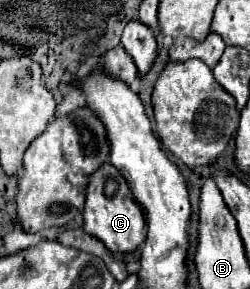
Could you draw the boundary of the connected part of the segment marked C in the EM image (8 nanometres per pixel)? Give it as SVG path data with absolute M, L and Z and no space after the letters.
M109 162L91 176L91 182L87 186L83 220L85 220L85 224L83 224L85 232L99 238L113 254L133 254L135 250L141 248L141 244L145 242L145 236L147 236L147 232L145 232L147 226L145 226L141 208L133 200L125 178Z

